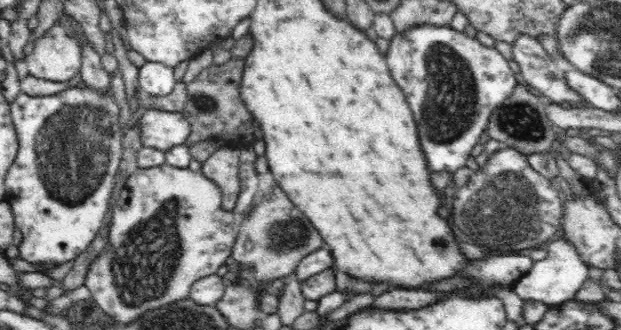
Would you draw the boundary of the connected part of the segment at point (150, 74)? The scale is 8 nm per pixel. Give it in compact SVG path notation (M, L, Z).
M146 62L139 68L138 80L144 92L156 97L170 94L177 83L174 69L160 62Z

